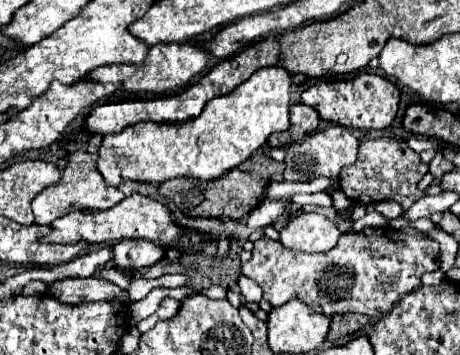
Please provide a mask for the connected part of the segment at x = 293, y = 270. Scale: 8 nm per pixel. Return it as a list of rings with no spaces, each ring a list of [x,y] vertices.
[[[382,227],[342,233],[338,245],[326,253],[298,253],[286,249],[280,241],[262,237],[254,243],[252,259],[240,263],[240,273],[256,281],[264,291],[264,299],[274,307],[300,299],[316,313],[330,317],[336,313],[384,317],[400,297],[422,285],[420,279],[426,271],[436,271],[438,267],[436,241]]]

